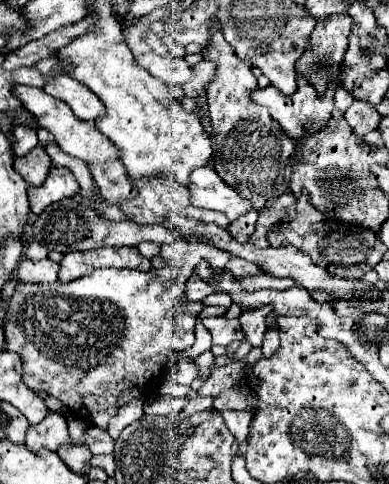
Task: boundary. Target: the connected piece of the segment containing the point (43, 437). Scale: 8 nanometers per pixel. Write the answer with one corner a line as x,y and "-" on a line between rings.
49,411
49,415
41,421
41,425
29,427
25,447
33,453
39,453
41,449
59,451
59,447
67,443
69,443
69,431
67,431
65,417

